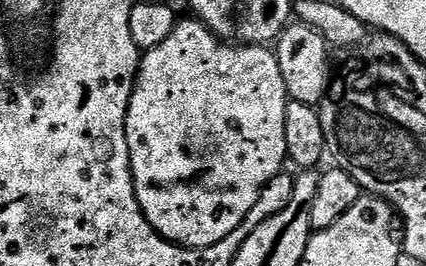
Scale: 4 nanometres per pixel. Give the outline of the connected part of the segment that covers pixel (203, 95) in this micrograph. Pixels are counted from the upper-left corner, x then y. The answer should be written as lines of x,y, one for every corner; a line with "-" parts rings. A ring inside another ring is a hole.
187,16
184,22
183,19
176,21
173,32
169,32
166,40
162,44
157,44
157,48
146,51
142,55
125,124
131,157
131,175
135,181
135,195
151,227
168,242
173,242
176,246
185,246
189,250
203,250
206,246
225,240
225,236
229,236
229,232
233,232
233,228
237,228
237,224
241,224
241,220
249,216
253,204
257,204
257,196
261,196
269,180
273,180
273,176
284,173
285,163
288,161
285,148
285,108
288,101
287,85
279,67
279,55
274,49
266,45
228,44
216,38
215,33
194,16

